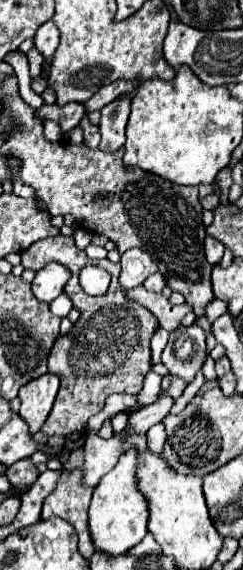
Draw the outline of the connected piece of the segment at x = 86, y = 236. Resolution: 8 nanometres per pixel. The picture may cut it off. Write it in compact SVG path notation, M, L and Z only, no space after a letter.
M77 226L75 232L73 232L73 238L75 238L75 244L77 244L81 250L85 250L85 248L89 246L89 242L91 242L91 232L85 230L85 228L81 228L81 226Z

